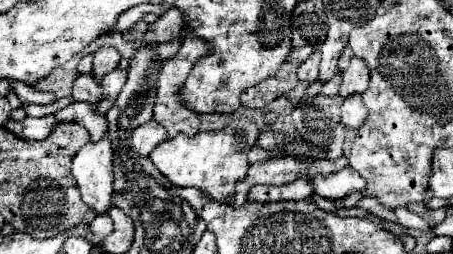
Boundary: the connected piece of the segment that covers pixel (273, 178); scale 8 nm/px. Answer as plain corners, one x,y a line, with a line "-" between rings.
287,155
285,159
267,159
263,163
253,163
253,172
235,184
235,197
232,205
241,206
247,200
249,189
257,183
267,185
287,185
299,177
311,181
315,177
327,177
349,167
349,159
341,157
337,161
329,159
295,159

